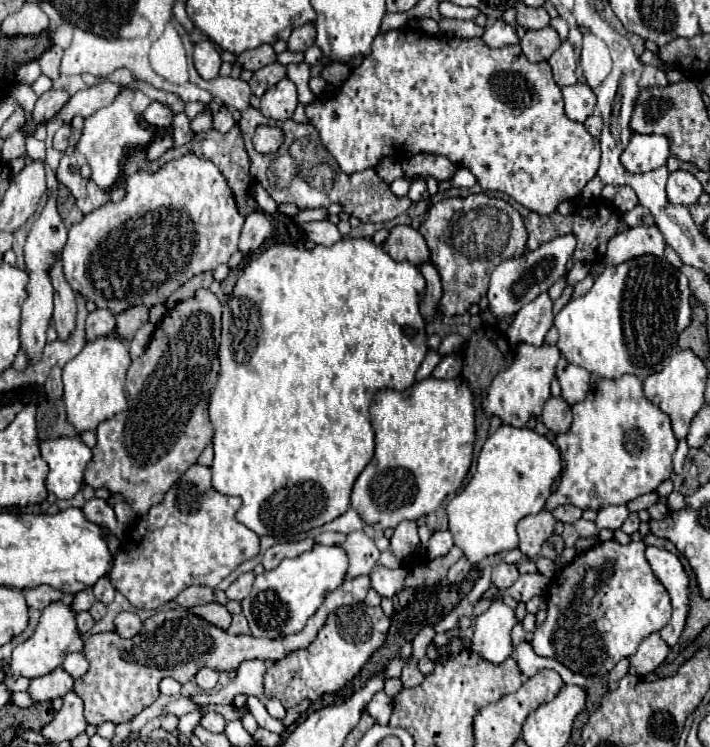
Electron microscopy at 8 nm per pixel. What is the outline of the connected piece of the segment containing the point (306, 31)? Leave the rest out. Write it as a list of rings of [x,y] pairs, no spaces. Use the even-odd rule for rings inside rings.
[[[306,23],[302,27],[296,27],[288,39],[288,49],[304,53],[310,45],[314,45],[314,23]]]

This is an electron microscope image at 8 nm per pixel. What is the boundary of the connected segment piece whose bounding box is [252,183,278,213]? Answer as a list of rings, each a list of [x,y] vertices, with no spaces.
[[[254,183],[254,185],[252,185],[252,195],[254,195],[258,207],[260,207],[264,213],[274,213],[274,211],[278,209],[276,201],[268,195],[268,191],[262,187],[262,183]]]

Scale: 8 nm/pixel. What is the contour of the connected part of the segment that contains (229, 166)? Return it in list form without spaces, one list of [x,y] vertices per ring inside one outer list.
[[[238,125],[232,127],[228,133],[212,129],[208,133],[196,135],[192,151],[194,153],[198,151],[196,155],[216,163],[216,167],[222,171],[236,197],[244,197],[250,191],[252,183],[252,177],[248,173],[250,161]]]

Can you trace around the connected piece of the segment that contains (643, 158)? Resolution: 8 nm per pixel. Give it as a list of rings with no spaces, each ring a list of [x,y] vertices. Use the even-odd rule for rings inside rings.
[[[632,135],[626,151],[620,155],[622,167],[630,173],[646,173],[666,165],[670,157],[668,139],[664,135]]]

